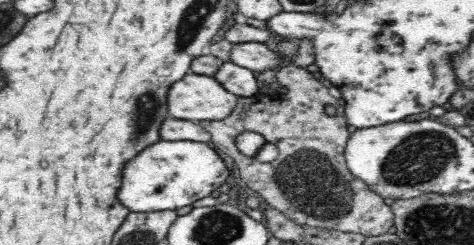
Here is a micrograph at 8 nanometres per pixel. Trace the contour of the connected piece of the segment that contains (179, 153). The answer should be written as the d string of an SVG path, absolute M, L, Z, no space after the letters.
M164 141L138 152L122 169L122 185L117 191L118 201L131 212L175 211L208 197L230 175L226 164L213 148L197 141Z

